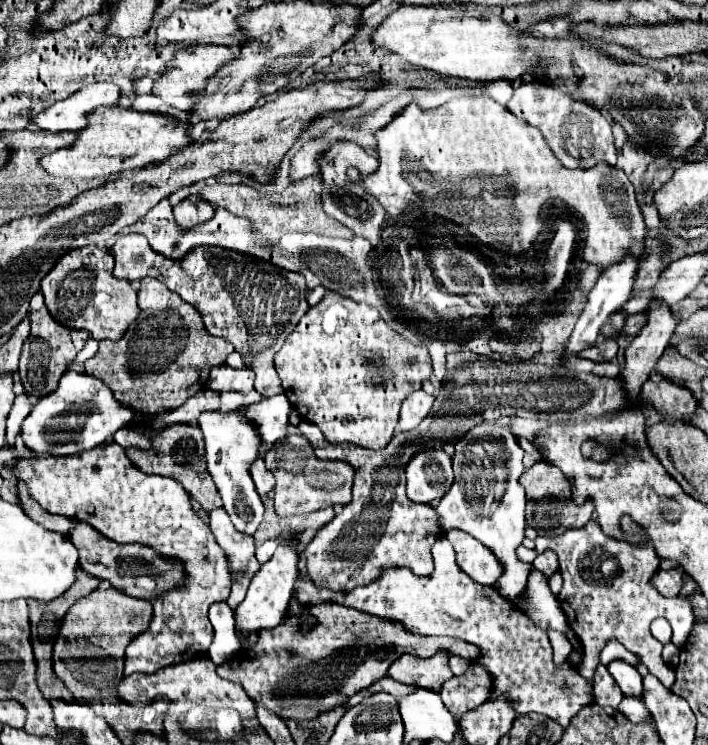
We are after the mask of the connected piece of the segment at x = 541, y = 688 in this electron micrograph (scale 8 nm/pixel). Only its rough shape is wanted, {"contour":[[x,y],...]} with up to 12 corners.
{"contour":[[388,567],[350,593],[298,575],[300,605],[338,603],[480,649],[492,695],[566,729],[594,701],[546,631],[456,567]]}

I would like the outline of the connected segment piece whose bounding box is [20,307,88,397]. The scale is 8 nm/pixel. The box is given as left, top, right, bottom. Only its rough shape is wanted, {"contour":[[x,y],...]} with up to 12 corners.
{"contour":[[48,309],[30,311],[20,357],[26,395],[58,387],[84,329],[64,329]]}

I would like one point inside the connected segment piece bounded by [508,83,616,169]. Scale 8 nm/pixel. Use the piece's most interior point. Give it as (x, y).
(580, 136)

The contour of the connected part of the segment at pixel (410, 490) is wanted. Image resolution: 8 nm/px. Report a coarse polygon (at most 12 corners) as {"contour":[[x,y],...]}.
{"contour":[[442,449],[418,453],[406,467],[406,493],[436,505],[452,487]]}

